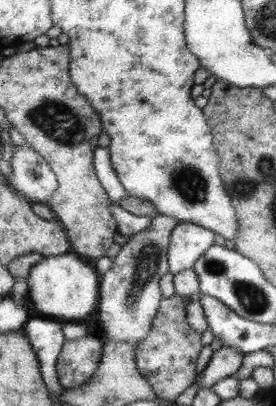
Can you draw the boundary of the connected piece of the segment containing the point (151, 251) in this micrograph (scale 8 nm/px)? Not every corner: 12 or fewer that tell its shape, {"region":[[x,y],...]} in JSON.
{"region":[[151,217],[100,274],[103,340],[148,335],[177,220]]}

